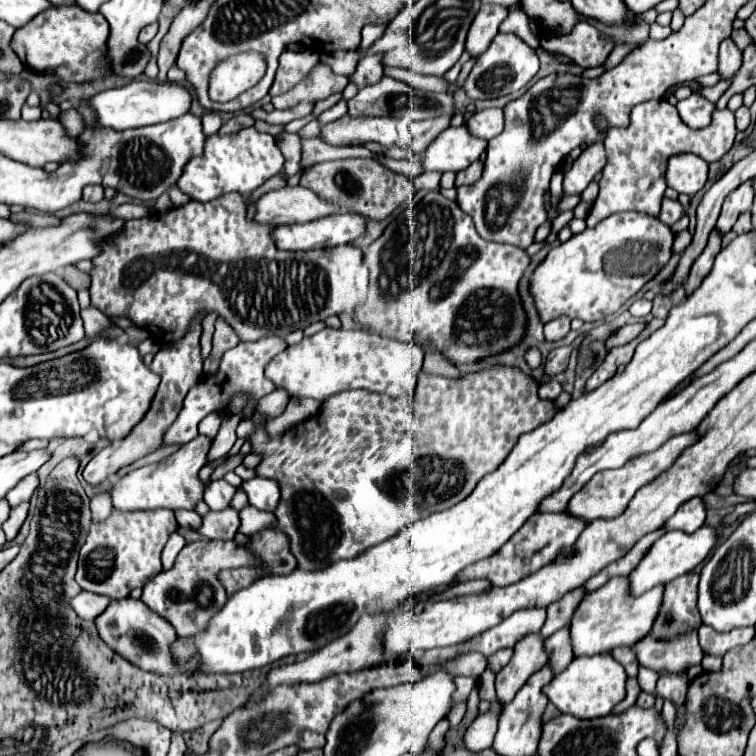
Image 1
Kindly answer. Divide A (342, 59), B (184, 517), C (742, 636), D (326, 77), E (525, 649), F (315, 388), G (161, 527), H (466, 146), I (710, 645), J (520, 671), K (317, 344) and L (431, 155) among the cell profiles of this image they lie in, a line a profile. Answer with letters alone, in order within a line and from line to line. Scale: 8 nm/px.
A
B
C I
D
E J
F K
G
H L

